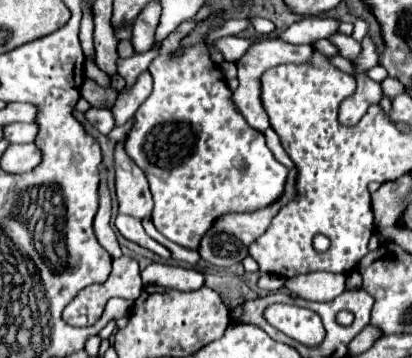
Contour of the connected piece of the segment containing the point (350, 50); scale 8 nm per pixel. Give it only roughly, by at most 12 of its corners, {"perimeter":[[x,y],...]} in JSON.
{"perimeter":[[330,36],[340,56],[356,60],[362,52],[360,42],[352,36]]}

